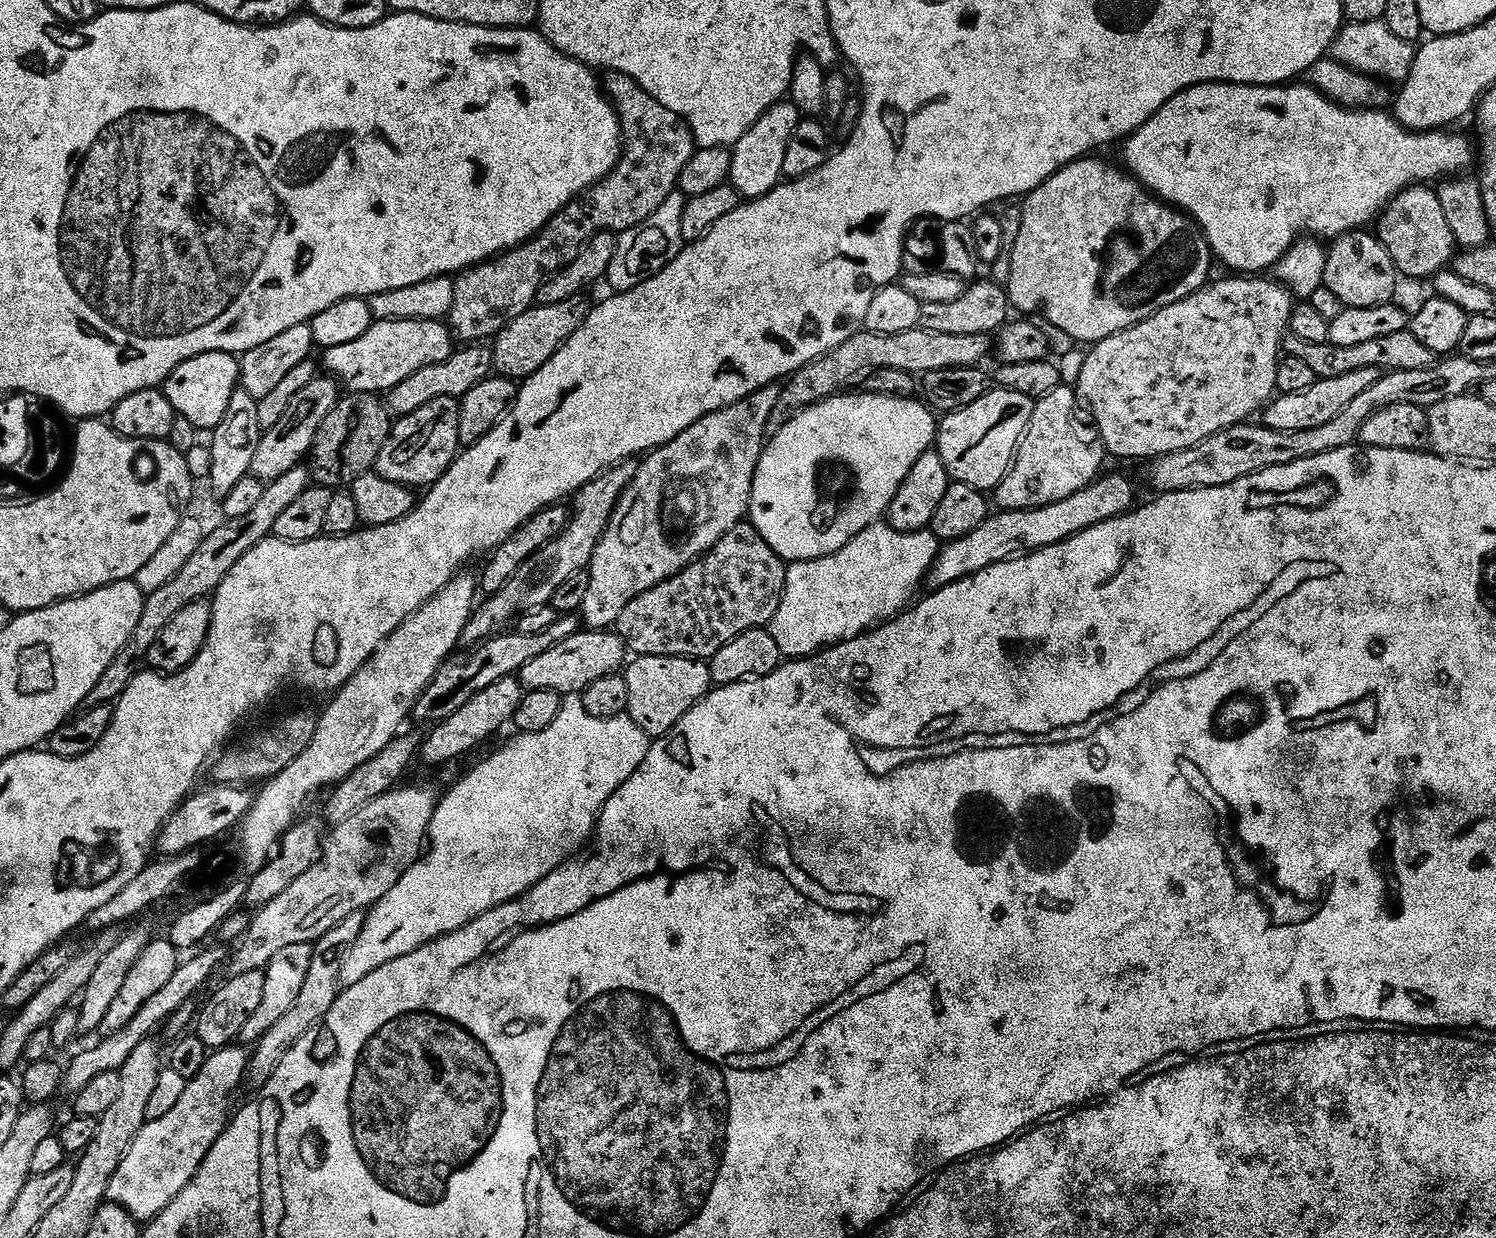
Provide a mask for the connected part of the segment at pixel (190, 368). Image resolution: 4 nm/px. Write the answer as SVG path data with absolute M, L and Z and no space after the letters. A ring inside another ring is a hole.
M207 352L179 364L164 381L162 390L170 398L170 406L174 406L177 416L194 422L198 430L214 430L226 418L230 398L238 391L239 382L240 361L233 353Z

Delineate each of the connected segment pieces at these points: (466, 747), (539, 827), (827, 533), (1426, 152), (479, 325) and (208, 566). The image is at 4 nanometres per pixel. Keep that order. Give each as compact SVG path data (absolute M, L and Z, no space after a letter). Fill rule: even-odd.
M516 676L498 678L491 686L486 686L462 710L450 714L450 718L441 720L431 725L432 733L423 737L419 745L419 759L424 759L428 764L448 764L459 756L475 750L479 744L484 744L503 724L507 725L512 719L514 710L518 710L518 702L522 702L525 691Z
M576 694L564 697L562 710L558 710L558 718L554 718L554 722L550 722L550 726L546 726L546 730L526 732L515 738L517 740L512 740L505 748L498 749L489 760L482 761L469 776L462 777L448 793L444 792L439 797L439 804L433 814L433 820L429 824L426 851L422 858L414 862L398 878L397 884L385 897L367 909L358 940L354 942L354 946L350 946L346 958L342 958L342 966L340 967L341 989L358 986L358 982L362 982L362 978L366 978L366 974L374 974L374 970L386 966L386 962L394 962L394 958L402 958L406 954L412 954L423 944L428 944L431 940L438 939L439 936L448 936L451 932L457 932L474 918L478 918L506 902L518 899L523 892L528 892L538 882L542 882L542 878L546 878L546 874L553 872L559 864L572 859L593 839L596 821L604 809L604 803L636 773L638 766L642 766L650 747L650 737L629 716L625 714L614 718L594 718L590 714L586 714L583 699Z
M863 390L857 391L857 396L848 396L852 394L841 394L831 396L829 400L818 402L806 410L802 410L797 416L792 417L778 434L774 434L765 443L764 453L760 455L758 470L754 474L754 486L752 487L752 506L750 509L750 523L766 538L766 542L777 552L785 562L795 562L797 560L817 560L826 554L834 554L846 546L862 530L866 530L871 524L877 523L887 513L890 502L894 494L902 486L902 482L910 474L914 462L922 458L924 452L929 451L936 443L936 434L938 431L938 420L931 408L927 404L916 398L905 398L902 396L876 396L872 392Z
M1289 82L1283 86L1269 86L1267 84L1199 84L1193 88L1187 88L1182 94L1178 94L1174 98L1170 98L1170 102L1166 102L1166 106L1162 106L1162 110L1158 110L1158 114L1154 114L1154 118L1150 118L1145 122L1137 132L1132 133L1131 136L1127 137L1123 141L1122 147L1124 147L1124 164L1123 167L1127 169L1129 173L1135 179L1139 180L1145 188L1154 196L1159 196L1161 200L1166 204L1172 205L1173 208L1180 209L1181 212L1192 217L1193 220L1199 224L1201 230L1204 232L1204 237L1208 240L1208 245L1212 248L1213 257L1217 261L1220 260L1228 268L1233 268L1233 273L1236 274L1264 274L1267 270L1275 269L1276 265L1279 264L1280 260L1283 258L1288 251L1291 250L1292 245L1297 243L1305 234L1312 238L1323 238L1325 241L1331 242L1336 239L1338 236L1345 236L1348 232L1358 232L1369 227L1368 223L1375 221L1379 217L1380 213L1383 212L1384 207L1389 204L1389 202L1394 199L1397 194L1402 191L1403 188L1410 188L1413 186L1424 186L1429 182L1440 182L1445 178L1456 178L1461 174L1467 173L1464 172L1468 167L1473 167L1474 164L1474 144L1467 140L1464 136L1459 136L1456 133L1456 130L1437 130L1434 132L1412 132L1408 128L1403 128L1400 123L1397 122L1395 115L1389 114L1387 116L1387 111L1384 110L1365 110L1363 108L1346 108L1342 104L1337 104L1336 101L1332 100L1324 93L1309 86L1307 83L1300 84L1304 82Z
M608 72L605 77L602 80L604 94L611 100L612 109L620 119L622 147L616 169L593 188L575 196L564 209L554 214L554 218L550 218L550 222L546 222L542 231L537 232L531 240L516 248L510 248L499 256L493 256L483 264L477 264L475 268L468 268L453 279L454 306L450 327L457 341L464 340L460 342L468 346L491 341L507 324L514 322L514 318L526 314L526 310L536 304L538 286L542 286L549 276L570 266L570 262L574 262L574 258L578 258L580 251L588 245L590 238L600 232L619 234L646 222L646 218L650 218L650 214L654 214L654 210L658 210L658 206L662 206L662 202L666 202L666 198L670 198L677 191L682 170L686 170L686 162L690 162L698 147L688 123L678 118L674 110L666 110L662 102L650 98L650 94L646 94L646 90L642 90L642 86L634 82L634 78L621 72Z
M301 466L290 470L286 474L282 474L282 478L271 481L265 487L258 506L252 507L242 518L224 520L213 532L211 529L205 535L202 546L198 546L198 551L186 561L186 566L182 566L182 570L178 570L178 574L174 574L174 578L170 578L170 582L166 582L166 586L161 586L159 590L145 595L142 618L138 618L138 626L134 630L134 634L130 634L130 642L126 642L126 646L122 646L122 650L118 650L118 658L114 658L114 662L110 662L110 666L106 666L102 678L98 678L98 686L94 686L94 690L90 690L90 694L86 694L83 707L115 705L116 701L120 699L120 695L126 690L126 686L130 686L136 673L141 671L142 665L150 654L150 646L154 646L154 642L158 642L158 634L162 634L162 630L166 630L170 618L174 618L174 614L178 614L178 610L182 610L182 606L190 606L190 602L211 597L222 582L222 578L226 578L226 574L230 574L230 570L234 570L234 566L238 566L238 562L242 562L245 554L254 546L258 546L258 542L272 536L274 522L278 522L282 510L286 510L286 506L291 506L294 498L298 498L298 494L305 492L308 487L310 487L310 472L307 467Z

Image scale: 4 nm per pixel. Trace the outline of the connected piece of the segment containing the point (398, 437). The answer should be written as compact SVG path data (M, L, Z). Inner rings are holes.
M434 398L434 402L426 402L422 410L414 410L414 414L399 417L393 423L386 446L382 446L382 454L378 454L375 472L390 482L407 484L413 490L435 484L456 461L461 451L458 434L459 413L459 399Z

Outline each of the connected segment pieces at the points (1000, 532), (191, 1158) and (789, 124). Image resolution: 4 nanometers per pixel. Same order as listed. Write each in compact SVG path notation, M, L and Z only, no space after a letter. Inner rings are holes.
M1104 474L1090 486L1078 490L1078 494L1062 502L1030 510L997 511L989 515L988 520L978 526L978 530L966 534L966 538L949 540L941 547L931 570L928 571L927 587L930 586L929 589L932 590L945 588L1003 560L1012 560L1016 556L1037 552L1046 546L1054 546L1090 526L1098 526L1102 522L1131 512L1137 503L1135 500L1136 488L1126 477Z
M244 1046L215 1049L202 1066L200 1073L188 1081L182 1099L174 1105L174 1110L167 1112L163 1118L149 1120L142 1126L130 1150L126 1150L122 1166L118 1166L118 1170L114 1170L114 1178L110 1178L107 1199L111 1203L123 1204L124 1209L134 1219L138 1222L147 1222L162 1214L162 1210L166 1210L166 1206L170 1206L170 1202L174 1202L174 1198L178 1198L178 1194L186 1190L188 1183L198 1174L206 1154L212 1149L212 1143L228 1126L230 1113L233 1111L232 1099L235 1098L240 1083L243 1085L248 1075L249 1055L249 1049Z
M781 102L770 106L746 134L731 149L732 161L730 162L730 174L728 179L733 188L736 189L745 201L757 200L770 190L774 190L782 183L784 171L782 162L786 162L786 146L790 146L790 137L794 130L798 130L802 115L791 102Z

